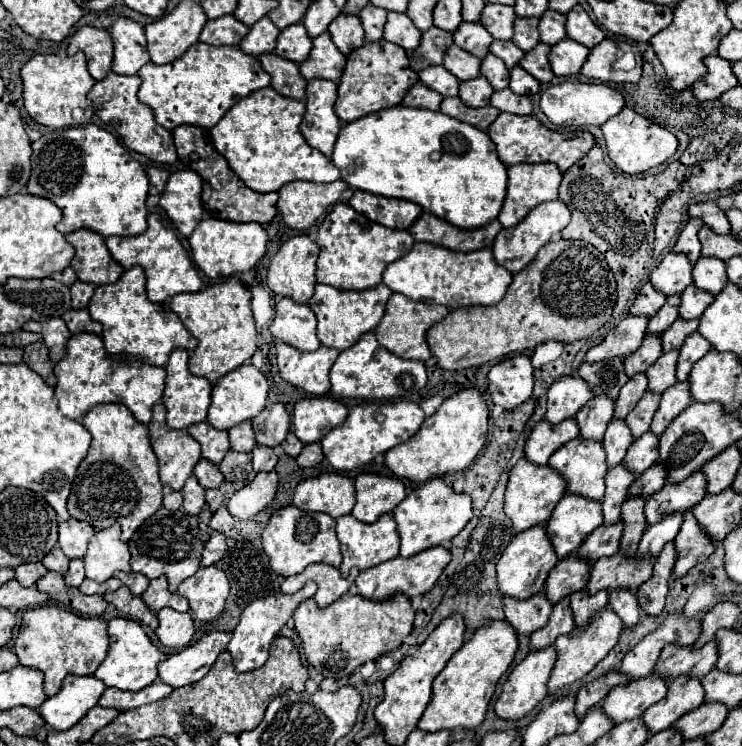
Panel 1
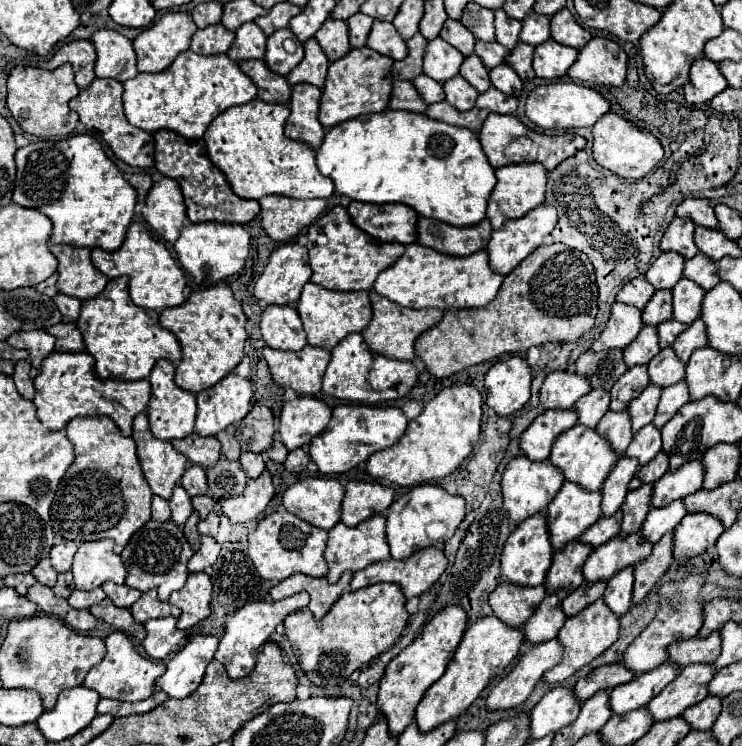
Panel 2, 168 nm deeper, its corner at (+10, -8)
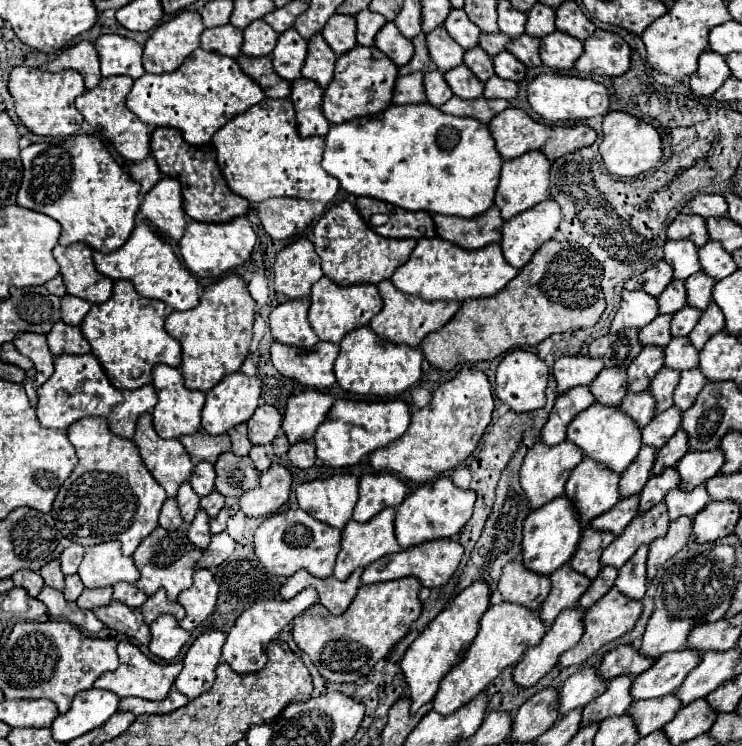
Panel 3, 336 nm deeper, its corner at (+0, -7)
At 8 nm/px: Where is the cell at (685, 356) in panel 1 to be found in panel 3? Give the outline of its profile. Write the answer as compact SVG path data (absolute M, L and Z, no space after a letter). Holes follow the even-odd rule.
M712 301L712 303L708 305L708 309L702 313L700 321L696 323L696 327L692 329L692 333L690 333L688 337L690 337L692 345L700 351L700 349L704 347L704 343L706 343L714 333L718 333L718 331L722 331L722 329L724 329L724 315L722 315L720 307Z

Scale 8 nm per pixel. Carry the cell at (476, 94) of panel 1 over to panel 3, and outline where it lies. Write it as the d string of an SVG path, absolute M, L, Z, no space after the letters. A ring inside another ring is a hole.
M458 65L454 69L448 69L448 73L444 73L444 79L450 85L450 89L454 91L454 95L460 99L482 97L484 83L466 65Z

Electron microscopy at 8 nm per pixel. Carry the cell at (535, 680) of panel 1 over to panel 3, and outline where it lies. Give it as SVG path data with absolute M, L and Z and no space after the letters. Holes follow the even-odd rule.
M564 609L560 617L556 617L554 625L542 637L542 641L522 655L522 659L514 667L514 681L520 687L536 685L560 659L566 649L572 649L582 633L584 633L584 613L586 609Z

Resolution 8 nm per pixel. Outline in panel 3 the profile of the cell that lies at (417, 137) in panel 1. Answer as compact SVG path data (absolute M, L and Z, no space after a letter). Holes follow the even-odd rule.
M416 103L390 105L380 115L330 125L322 167L340 181L340 187L356 197L380 199L406 211L476 217L494 203L502 161L488 125L472 117L446 115L430 103Z

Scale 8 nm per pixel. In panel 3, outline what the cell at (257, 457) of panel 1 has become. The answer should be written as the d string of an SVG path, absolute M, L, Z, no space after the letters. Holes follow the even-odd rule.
M254 445L254 447L250 449L250 459L254 461L254 465L256 465L256 469L258 469L260 473L264 473L264 471L270 467L270 463L272 463L266 447L260 447L260 445Z

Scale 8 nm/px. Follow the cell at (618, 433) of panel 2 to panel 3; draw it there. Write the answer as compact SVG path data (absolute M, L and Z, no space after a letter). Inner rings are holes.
M650 389L640 391L640 393L626 393L624 401L620 403L620 409L624 413L628 413L630 417L634 417L634 421L644 427L648 425L648 421L654 417L654 409L656 409L656 401L652 399Z

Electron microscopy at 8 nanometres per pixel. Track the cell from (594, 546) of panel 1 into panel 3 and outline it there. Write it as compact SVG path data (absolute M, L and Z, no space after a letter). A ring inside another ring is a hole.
M640 493L620 499L616 507L612 507L608 513L602 513L594 521L590 521L590 527L596 531L612 531L614 535L620 535L626 525L638 515L638 505L640 505Z

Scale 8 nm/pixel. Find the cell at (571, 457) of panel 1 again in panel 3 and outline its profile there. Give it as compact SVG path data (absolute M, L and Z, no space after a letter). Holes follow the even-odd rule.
M592 403L590 409L578 413L578 417L568 425L566 439L576 443L586 457L600 461L602 465L608 465L616 473L622 473L636 459L642 447L640 427L636 425L636 421L628 413L622 413L620 407L608 407L602 403Z

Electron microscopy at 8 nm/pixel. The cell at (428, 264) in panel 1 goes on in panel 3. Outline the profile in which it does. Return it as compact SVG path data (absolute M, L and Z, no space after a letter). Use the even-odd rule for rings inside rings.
M440 237L434 239L418 239L416 249L412 251L410 259L396 269L392 275L392 283L410 295L416 295L426 301L466 301L476 297L492 297L500 293L510 279L518 275L518 269L512 267L504 255L500 243L490 243L484 249L466 251L450 241Z

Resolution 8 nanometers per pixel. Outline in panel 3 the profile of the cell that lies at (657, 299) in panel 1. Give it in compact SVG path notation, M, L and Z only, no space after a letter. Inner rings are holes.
M660 259L652 269L628 279L624 283L624 287L632 289L632 291L642 289L642 291L652 293L654 297L658 297L670 281L672 281L672 265L668 265L664 259Z

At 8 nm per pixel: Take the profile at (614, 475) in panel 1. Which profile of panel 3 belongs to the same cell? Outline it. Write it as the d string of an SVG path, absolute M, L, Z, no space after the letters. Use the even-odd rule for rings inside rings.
M644 445L640 449L636 461L632 461L632 465L628 465L628 469L624 469L624 473L622 473L622 479L620 479L620 495L622 497L642 491L644 483L650 479L654 461L656 461L656 449Z

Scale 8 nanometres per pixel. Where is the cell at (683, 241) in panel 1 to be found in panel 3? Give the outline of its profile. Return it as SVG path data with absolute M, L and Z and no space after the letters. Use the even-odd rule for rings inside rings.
M678 213L678 217L668 225L668 239L690 239L694 245L702 247L710 237L706 229L706 221L698 215L684 215Z

